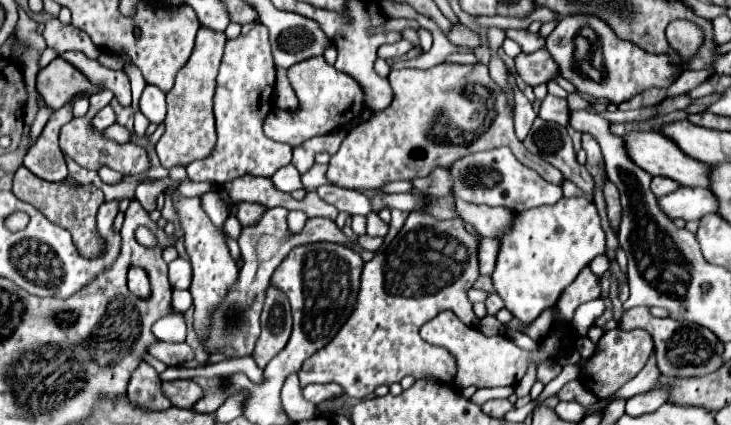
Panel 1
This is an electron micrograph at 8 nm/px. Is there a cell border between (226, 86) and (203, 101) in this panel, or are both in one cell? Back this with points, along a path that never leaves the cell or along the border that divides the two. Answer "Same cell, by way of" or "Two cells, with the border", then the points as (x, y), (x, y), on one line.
Two cells, with the border (186, 167), (195, 160), (209, 156), (217, 141), (214, 97), (217, 87), (217, 76), (228, 39)

